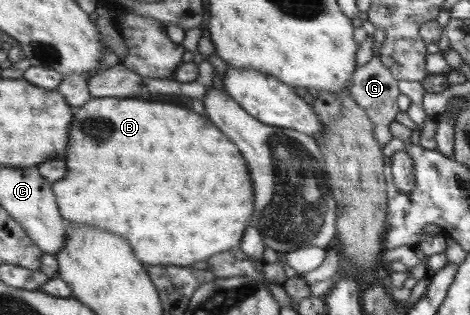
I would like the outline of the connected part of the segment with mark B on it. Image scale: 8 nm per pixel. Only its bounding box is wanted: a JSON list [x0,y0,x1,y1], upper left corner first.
[55,97,254,266]

